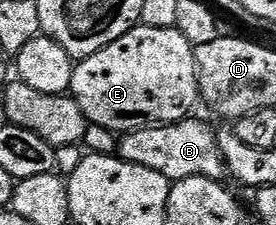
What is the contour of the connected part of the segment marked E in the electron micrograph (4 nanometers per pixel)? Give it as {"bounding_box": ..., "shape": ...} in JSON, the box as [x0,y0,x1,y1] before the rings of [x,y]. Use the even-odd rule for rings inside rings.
{"bounding_box":[69,26,200,132],"shape":[[[133,26],[120,40],[100,48],[92,56],[81,59],[75,65],[69,93],[82,109],[87,123],[103,126],[106,130],[129,132],[146,126],[167,126],[191,117],[194,101],[200,98],[198,89],[198,65],[195,47],[175,27]]]}

